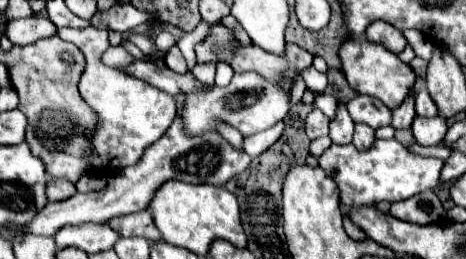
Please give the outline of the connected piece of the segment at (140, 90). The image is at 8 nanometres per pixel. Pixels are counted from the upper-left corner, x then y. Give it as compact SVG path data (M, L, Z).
M58 28L58 36L75 44L86 54L86 70L80 78L80 94L100 116L100 126L96 128L92 140L92 170L98 174L112 174L120 168L136 164L144 148L156 142L172 124L176 116L176 102L170 94L162 92L148 82L128 76L118 68L110 68L102 62L102 52L110 46L108 32L96 28Z

